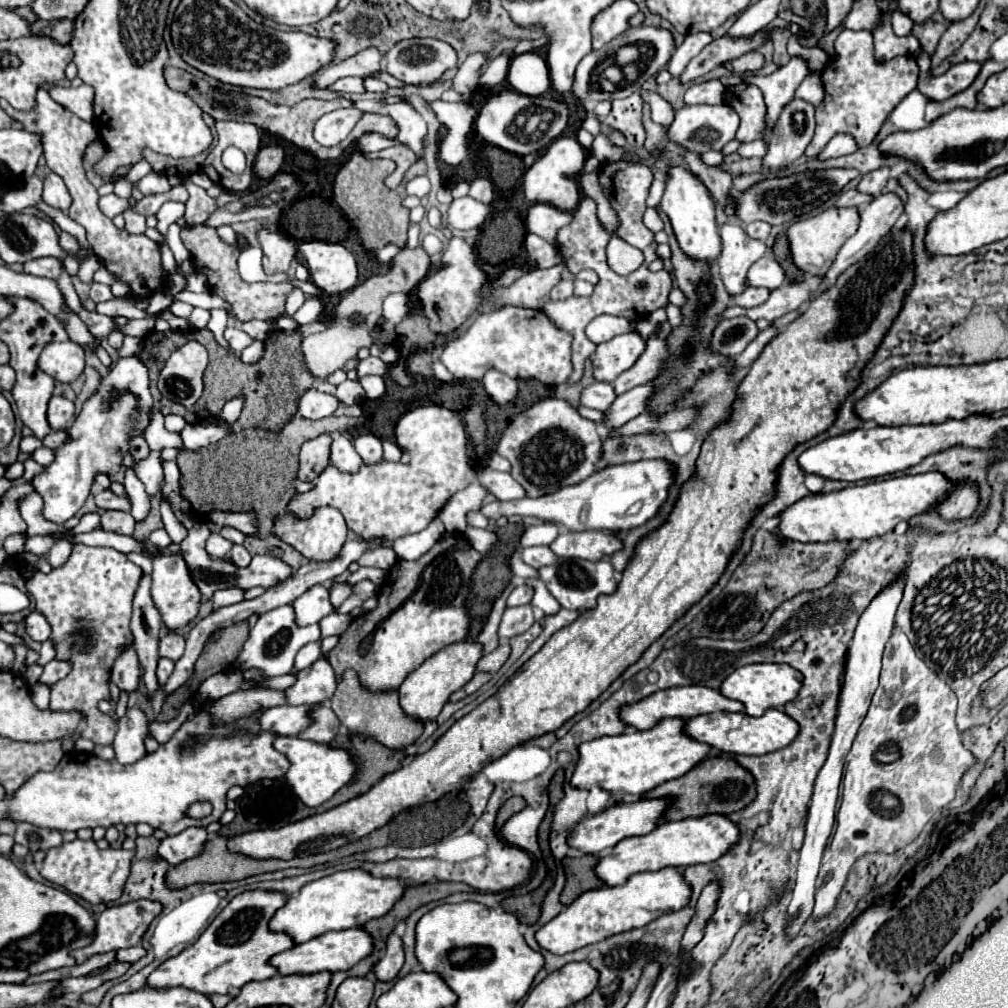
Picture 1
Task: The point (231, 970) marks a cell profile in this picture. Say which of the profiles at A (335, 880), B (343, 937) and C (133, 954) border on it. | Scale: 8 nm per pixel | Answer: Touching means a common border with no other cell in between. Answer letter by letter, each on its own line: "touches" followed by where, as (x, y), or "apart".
A: touches (279, 930)
B: touches (277, 954)
C: apart

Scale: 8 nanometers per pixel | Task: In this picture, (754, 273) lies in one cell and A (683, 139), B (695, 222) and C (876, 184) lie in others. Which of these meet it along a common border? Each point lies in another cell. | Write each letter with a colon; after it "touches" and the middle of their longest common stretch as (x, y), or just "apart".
A: apart
B: apart
C: apart

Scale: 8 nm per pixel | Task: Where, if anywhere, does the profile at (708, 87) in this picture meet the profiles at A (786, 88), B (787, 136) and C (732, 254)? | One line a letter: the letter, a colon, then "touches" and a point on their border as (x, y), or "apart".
A: touches (722, 83)
B: apart
C: apart

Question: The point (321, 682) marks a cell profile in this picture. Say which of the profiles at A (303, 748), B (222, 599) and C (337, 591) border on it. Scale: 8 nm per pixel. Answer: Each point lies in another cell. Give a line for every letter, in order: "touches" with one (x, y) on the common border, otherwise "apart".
A: apart
B: apart
C: apart

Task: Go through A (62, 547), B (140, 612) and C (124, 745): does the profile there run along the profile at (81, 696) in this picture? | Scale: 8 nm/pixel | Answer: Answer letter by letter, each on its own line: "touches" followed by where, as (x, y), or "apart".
A: touches (67, 560)
B: touches (131, 609)
C: touches (115, 733)

